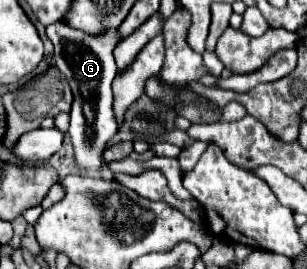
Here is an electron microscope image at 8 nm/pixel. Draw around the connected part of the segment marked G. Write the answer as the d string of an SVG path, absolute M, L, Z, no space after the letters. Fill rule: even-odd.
M53 23L47 27L47 37L55 45L55 65L61 69L61 73L65 73L75 97L69 127L75 161L85 171L97 171L101 169L101 165L105 165L103 151L107 141L117 133L111 81L117 75L113 49L121 41L121 33L119 29L105 29L105 33L91 35L81 29L73 29L67 23Z

